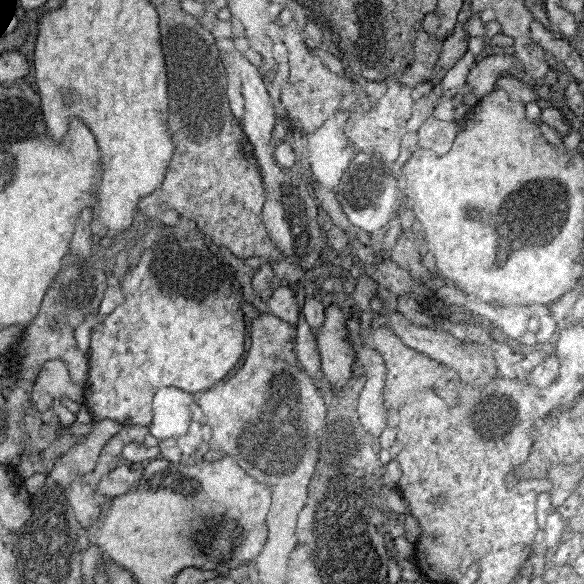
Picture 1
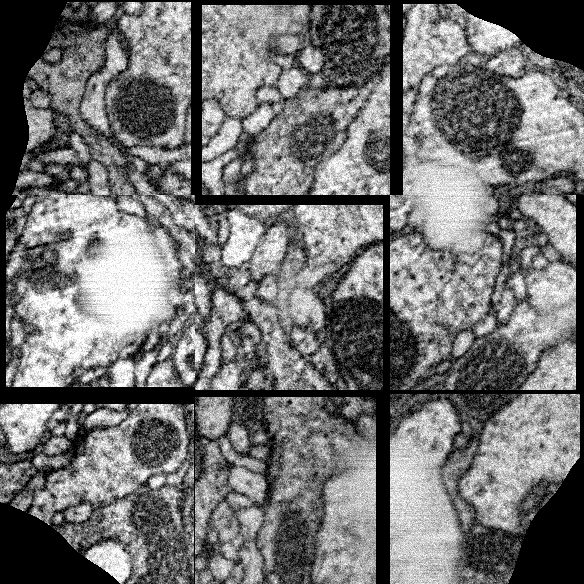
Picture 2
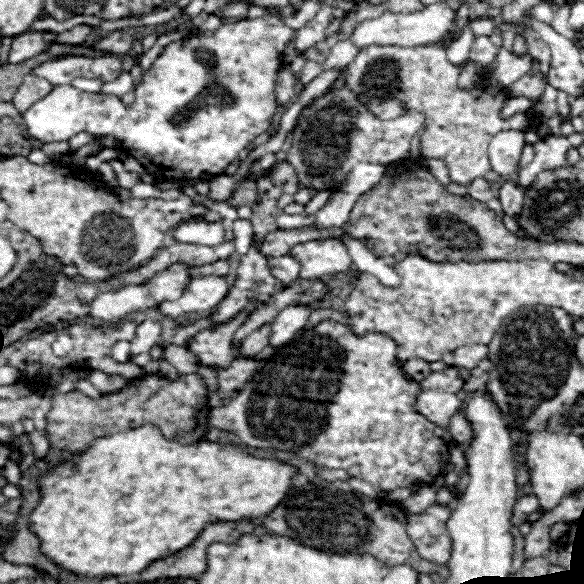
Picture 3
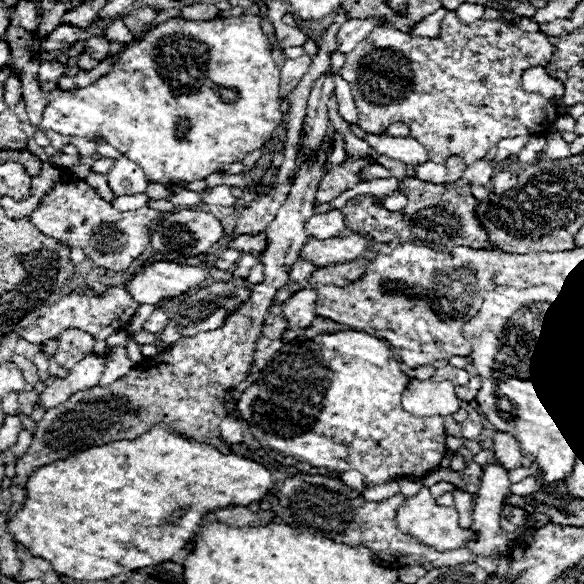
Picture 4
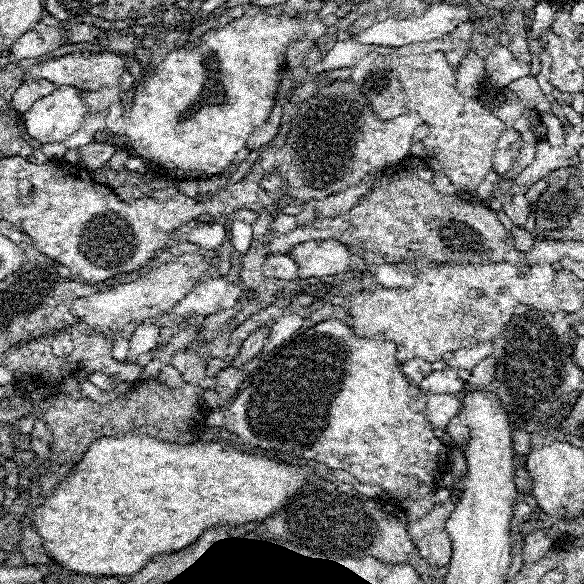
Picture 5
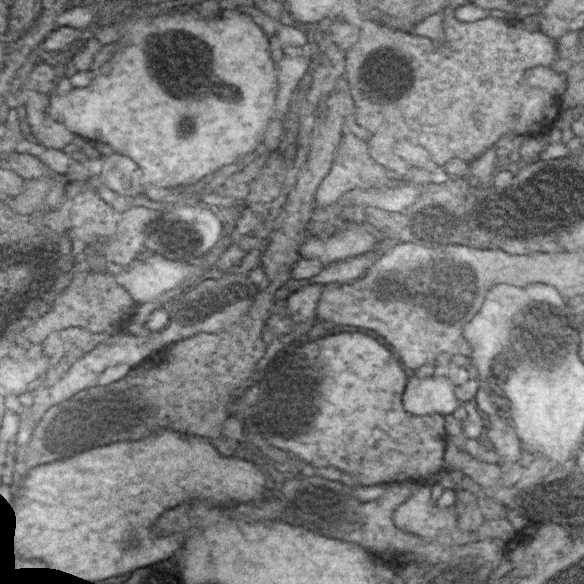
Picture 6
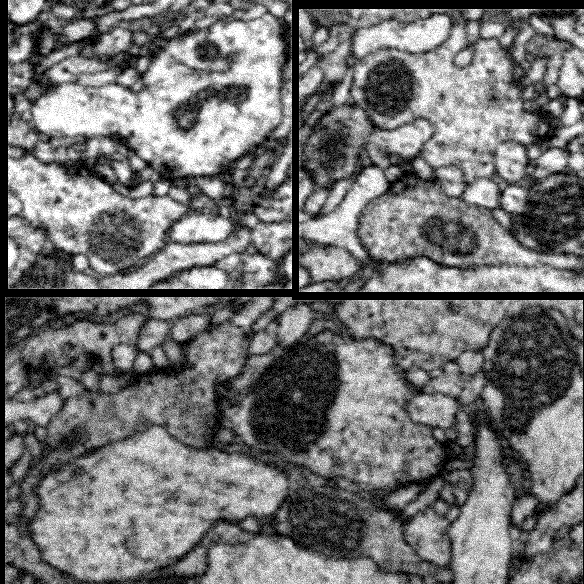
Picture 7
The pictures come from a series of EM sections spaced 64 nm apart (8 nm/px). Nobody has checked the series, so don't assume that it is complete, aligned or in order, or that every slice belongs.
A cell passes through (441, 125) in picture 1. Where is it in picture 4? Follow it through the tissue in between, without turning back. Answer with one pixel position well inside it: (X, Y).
(125, 179)

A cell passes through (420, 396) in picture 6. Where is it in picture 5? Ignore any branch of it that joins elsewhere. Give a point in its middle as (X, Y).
(441, 409)

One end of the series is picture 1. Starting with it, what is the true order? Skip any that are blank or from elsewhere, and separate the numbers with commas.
1, 6, 4, 2, 7, 3, 5

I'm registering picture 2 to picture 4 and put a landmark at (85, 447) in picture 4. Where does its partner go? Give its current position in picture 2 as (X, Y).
(312, 556)

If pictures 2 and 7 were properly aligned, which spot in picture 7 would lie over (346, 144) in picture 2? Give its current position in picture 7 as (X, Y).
(454, 267)

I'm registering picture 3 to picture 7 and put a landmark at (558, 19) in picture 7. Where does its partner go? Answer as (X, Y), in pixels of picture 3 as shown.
(552, 10)

